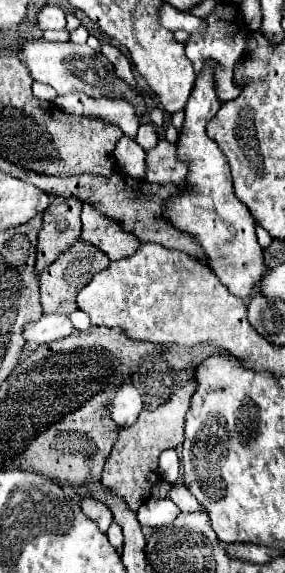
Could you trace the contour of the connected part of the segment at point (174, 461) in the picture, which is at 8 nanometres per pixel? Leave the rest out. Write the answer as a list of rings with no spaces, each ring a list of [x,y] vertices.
[[[165,450],[159,456],[159,472],[163,476],[163,480],[167,482],[177,482],[180,477],[180,459],[175,450]]]

